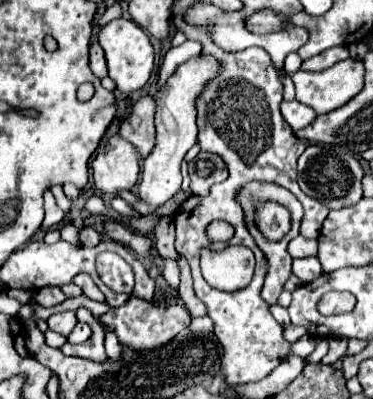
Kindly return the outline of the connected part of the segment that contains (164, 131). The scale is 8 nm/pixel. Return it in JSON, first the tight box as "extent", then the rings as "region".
{"extent":[139,55,221,205],"region":[[[195,55],[181,63],[175,73],[167,79],[167,83],[155,93],[155,129],[157,143],[149,157],[143,161],[141,183],[139,183],[139,199],[151,205],[167,203],[181,189],[181,163],[185,153],[197,143],[197,107],[195,101],[201,91],[219,75],[221,63],[211,55]]]}

